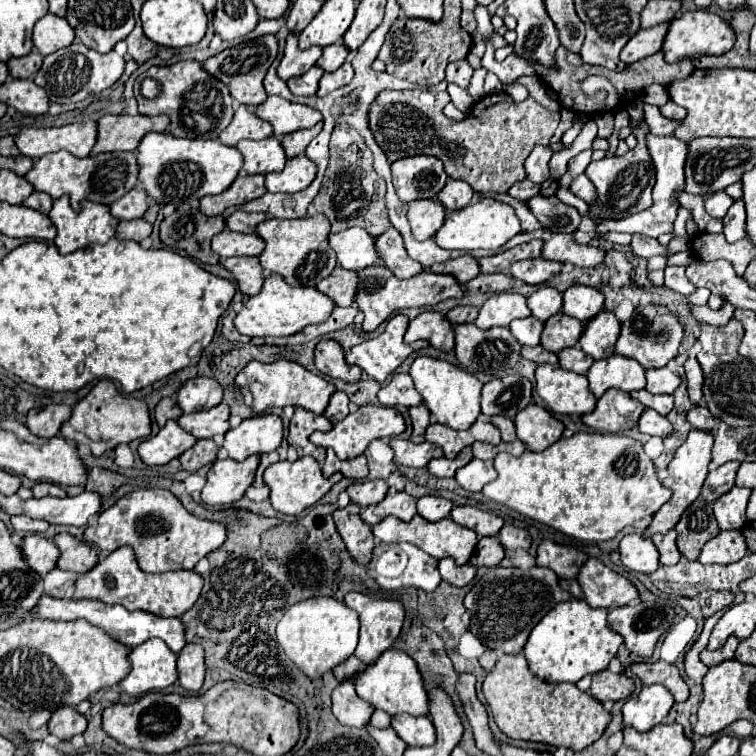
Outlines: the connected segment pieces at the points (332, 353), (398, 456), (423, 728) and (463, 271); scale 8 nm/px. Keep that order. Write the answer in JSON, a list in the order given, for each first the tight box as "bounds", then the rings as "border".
[{"bounds":[315,340,361,382],"border":[[[321,340],[315,348],[315,366],[319,372],[339,378],[345,382],[357,382],[361,378],[361,368],[345,362],[343,348],[335,340]]]},{"bounds":[391,438,443,468],"border":[[[391,438],[391,448],[395,452],[395,462],[397,464],[413,466],[413,468],[423,468],[423,466],[429,464],[429,460],[443,456],[443,450],[435,444],[429,444],[429,442],[415,444],[411,440]]]},{"bounds":[391,714,435,746],"border":[[[397,714],[391,718],[391,728],[397,732],[397,736],[407,744],[407,746],[431,746],[435,740],[435,730],[433,724],[427,716],[409,716],[409,714]]]},{"bounds":[429,256,479,284],"border":[[[459,256],[455,260],[447,260],[443,264],[435,264],[429,270],[435,272],[435,274],[451,274],[451,276],[455,276],[455,280],[459,284],[465,284],[471,278],[479,276],[479,266],[477,266],[477,260],[473,256]]]}]

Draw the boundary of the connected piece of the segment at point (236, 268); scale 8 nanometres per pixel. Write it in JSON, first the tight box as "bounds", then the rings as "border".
{"bounds":[221,258,265,296],"border":[[[223,258],[221,264],[235,276],[239,290],[245,296],[255,296],[265,280],[259,258]]]}

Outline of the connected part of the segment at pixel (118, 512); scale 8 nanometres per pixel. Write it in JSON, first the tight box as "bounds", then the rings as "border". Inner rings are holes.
{"bounds":[85,490,225,574],"border":[[[135,490],[99,514],[97,524],[85,530],[85,542],[109,552],[121,546],[131,546],[139,568],[159,574],[169,570],[193,570],[203,556],[217,550],[225,542],[225,532],[223,524],[189,514],[169,490]]]}

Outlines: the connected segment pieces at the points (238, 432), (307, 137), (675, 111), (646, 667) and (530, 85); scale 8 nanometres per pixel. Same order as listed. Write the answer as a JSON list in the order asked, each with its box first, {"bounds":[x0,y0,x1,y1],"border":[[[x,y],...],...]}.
[{"bounds":[223,414,283,460],"border":[[[259,414],[245,418],[237,428],[225,434],[223,448],[229,458],[245,460],[251,454],[265,454],[279,448],[283,438],[281,418],[275,414]]]},{"bounds":[281,122,323,158],"border":[[[323,122],[315,124],[313,128],[297,130],[297,132],[291,132],[291,134],[287,134],[287,136],[283,136],[281,146],[283,146],[283,150],[285,150],[285,156],[287,156],[287,158],[293,158],[293,156],[303,154],[305,148],[307,148],[307,144],[321,132],[321,128],[323,128]]]},{"bounds":[659,102,685,120],"border":[[[673,102],[663,104],[659,110],[661,110],[661,116],[667,116],[667,118],[671,118],[671,120],[683,120],[683,118],[685,118],[685,108],[675,106]]]},{"bounds":[631,660,689,702],"border":[[[665,660],[639,662],[631,664],[631,672],[637,674],[643,684],[663,684],[673,694],[675,702],[685,702],[689,698],[689,686],[681,678],[675,664],[667,664]]]},{"bounds":[517,78,559,110],"border":[[[519,78],[517,82],[519,82],[519,84],[525,84],[527,90],[529,90],[529,94],[531,94],[531,98],[537,100],[541,106],[545,106],[547,110],[559,110],[559,104],[555,104],[555,102],[547,96],[545,86],[543,86],[543,82],[539,82],[539,78]]]}]

